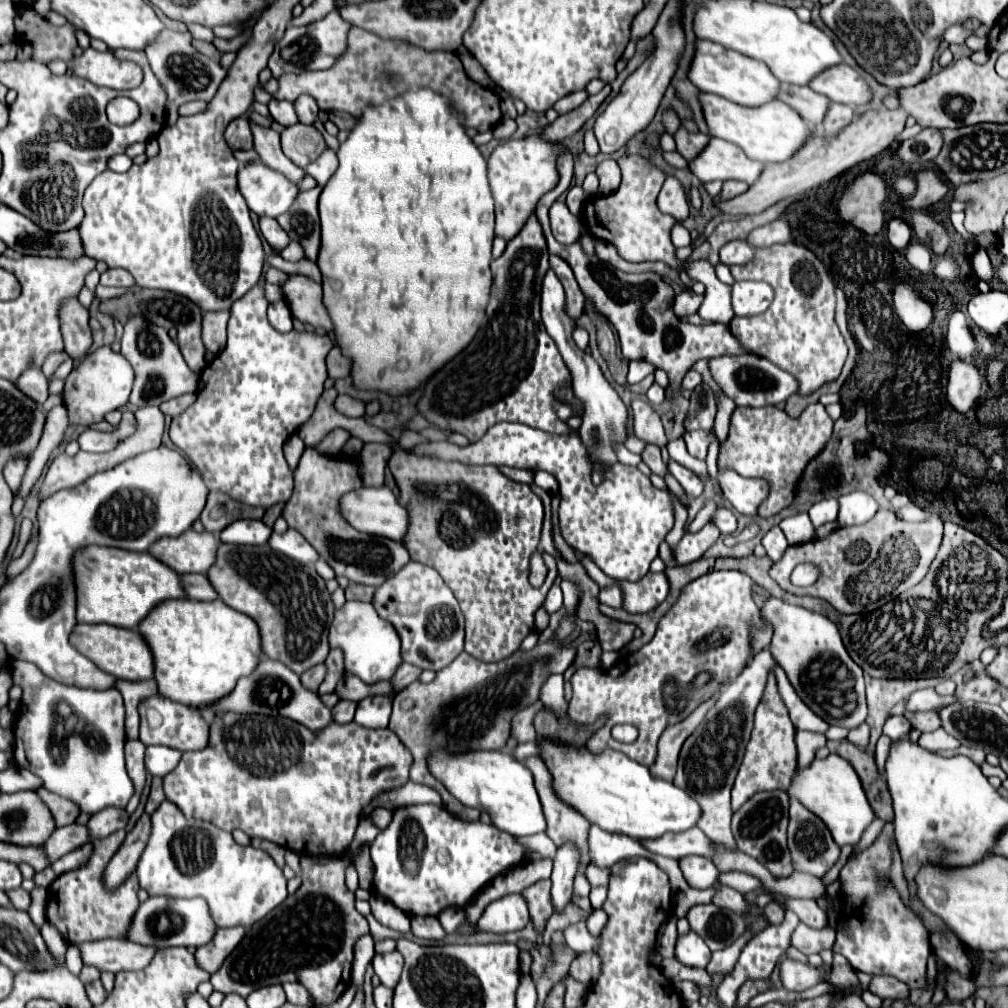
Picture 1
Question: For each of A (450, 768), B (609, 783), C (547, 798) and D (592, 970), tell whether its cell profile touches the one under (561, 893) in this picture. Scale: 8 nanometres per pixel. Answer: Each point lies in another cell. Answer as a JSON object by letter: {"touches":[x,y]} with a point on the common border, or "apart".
{"A":"apart","B":"apart","C":{"touches":[579,863]},"D":"apart"}

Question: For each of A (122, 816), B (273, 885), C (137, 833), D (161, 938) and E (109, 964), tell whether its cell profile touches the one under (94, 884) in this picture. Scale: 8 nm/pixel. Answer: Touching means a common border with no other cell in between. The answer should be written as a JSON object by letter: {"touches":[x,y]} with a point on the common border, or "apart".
{"A":{"touches":[108,835]},"B":{"touches":[137,878]},"C":{"touches":[108,864]},"D":{"touches":[131,920]},"E":{"touches":[100,939]}}

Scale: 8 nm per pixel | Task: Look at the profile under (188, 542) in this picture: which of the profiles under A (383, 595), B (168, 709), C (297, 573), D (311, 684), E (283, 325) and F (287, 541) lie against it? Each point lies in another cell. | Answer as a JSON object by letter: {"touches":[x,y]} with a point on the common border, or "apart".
{"A":"apart","B":"apart","C":{"touches":[214,558]},"D":"apart","E":"apart","F":"apart"}

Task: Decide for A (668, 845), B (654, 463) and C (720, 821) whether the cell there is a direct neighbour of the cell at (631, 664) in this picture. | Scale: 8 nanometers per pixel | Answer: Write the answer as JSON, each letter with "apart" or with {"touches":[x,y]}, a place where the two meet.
{"A":"apart","B":"apart","C":{"touches":[738,674]}}

